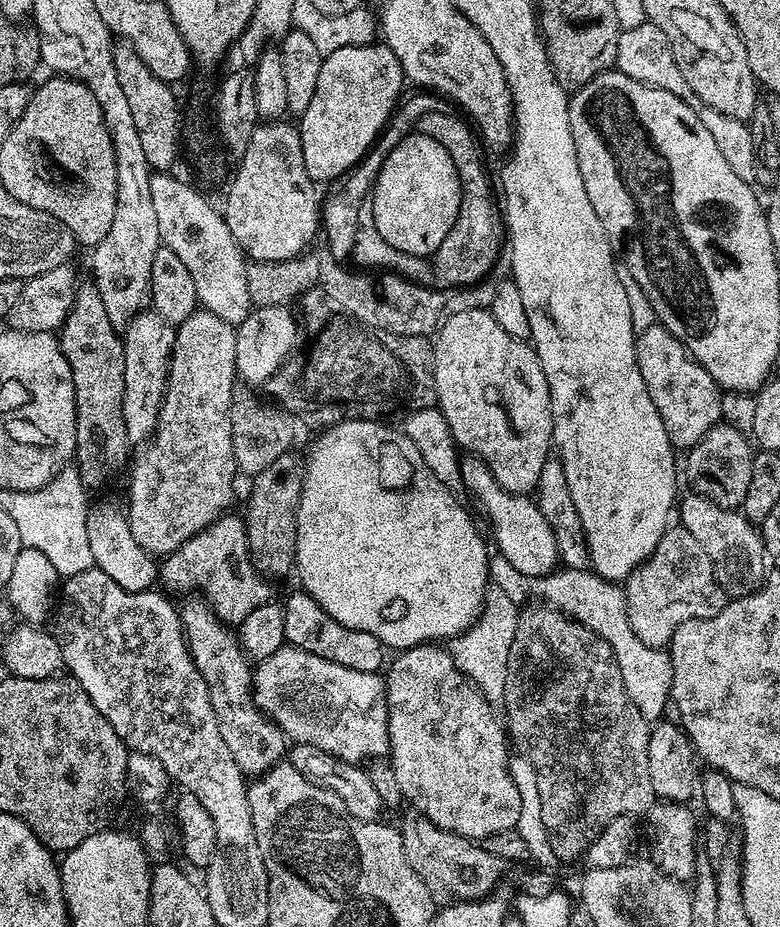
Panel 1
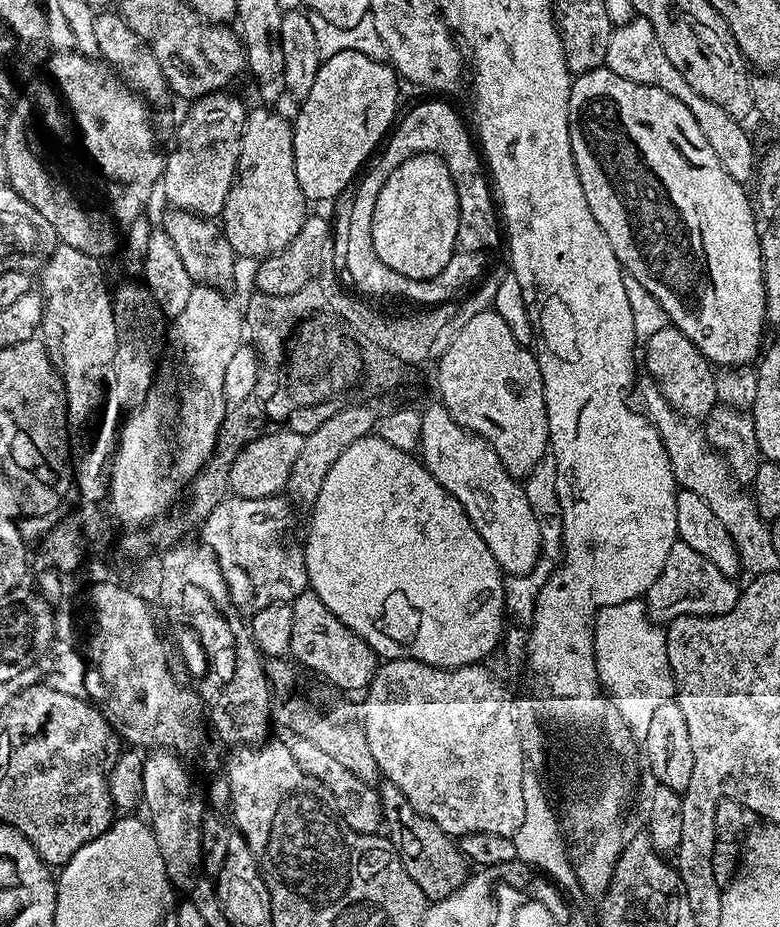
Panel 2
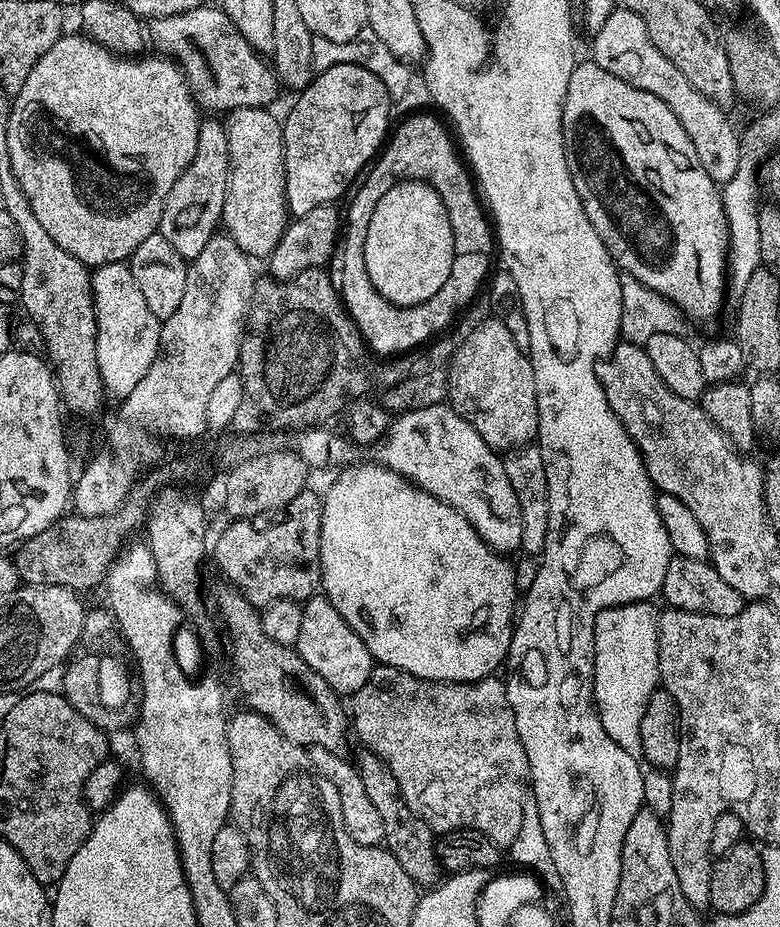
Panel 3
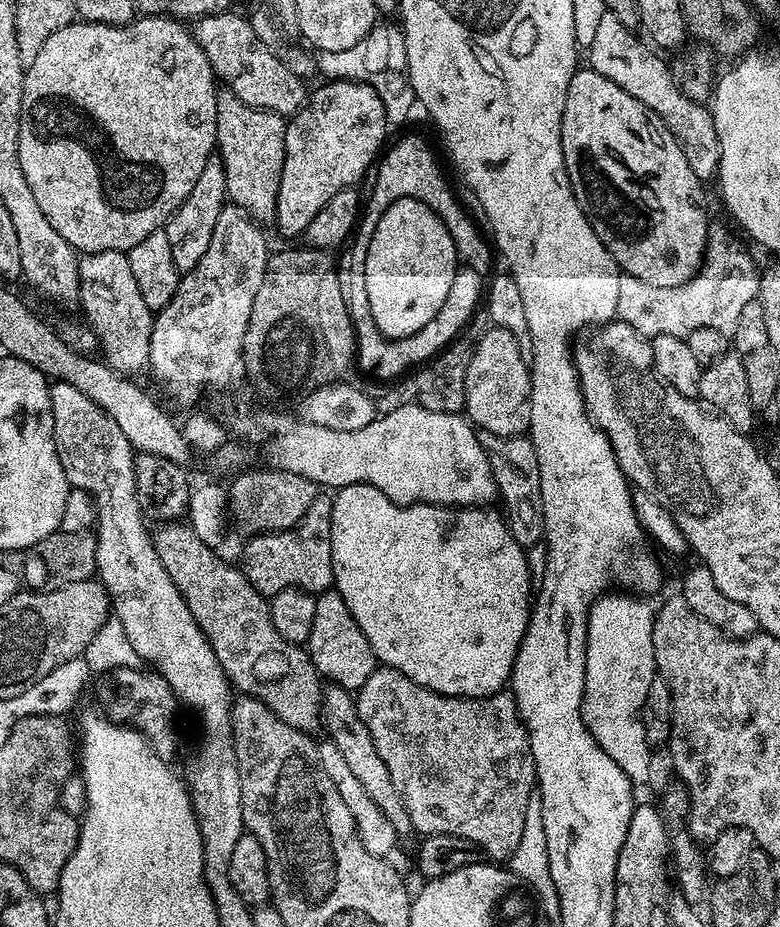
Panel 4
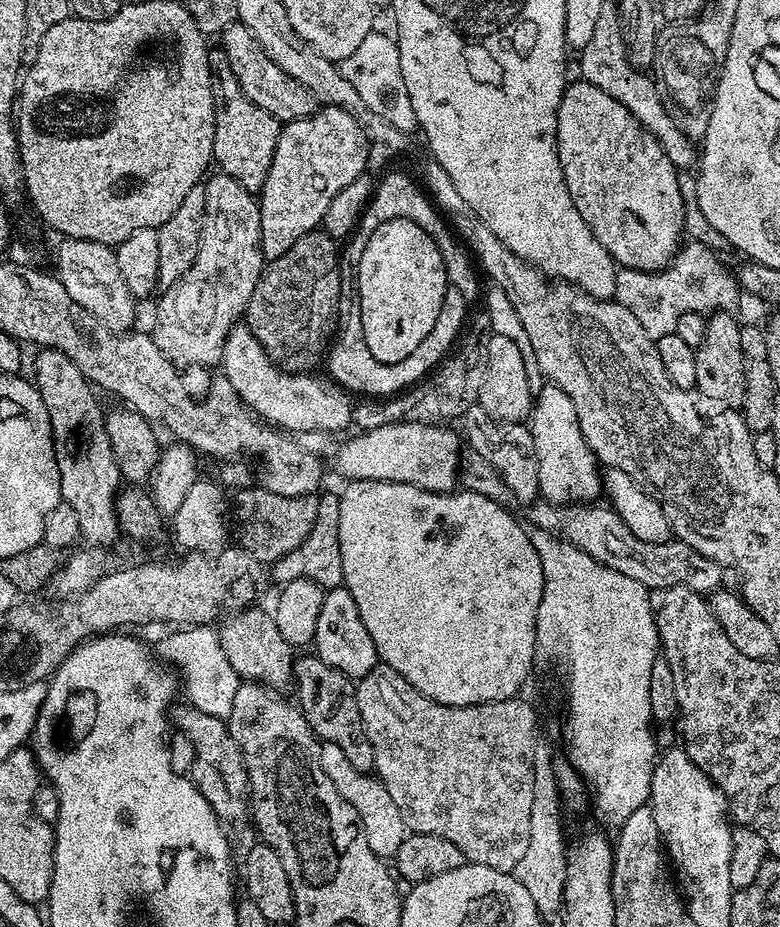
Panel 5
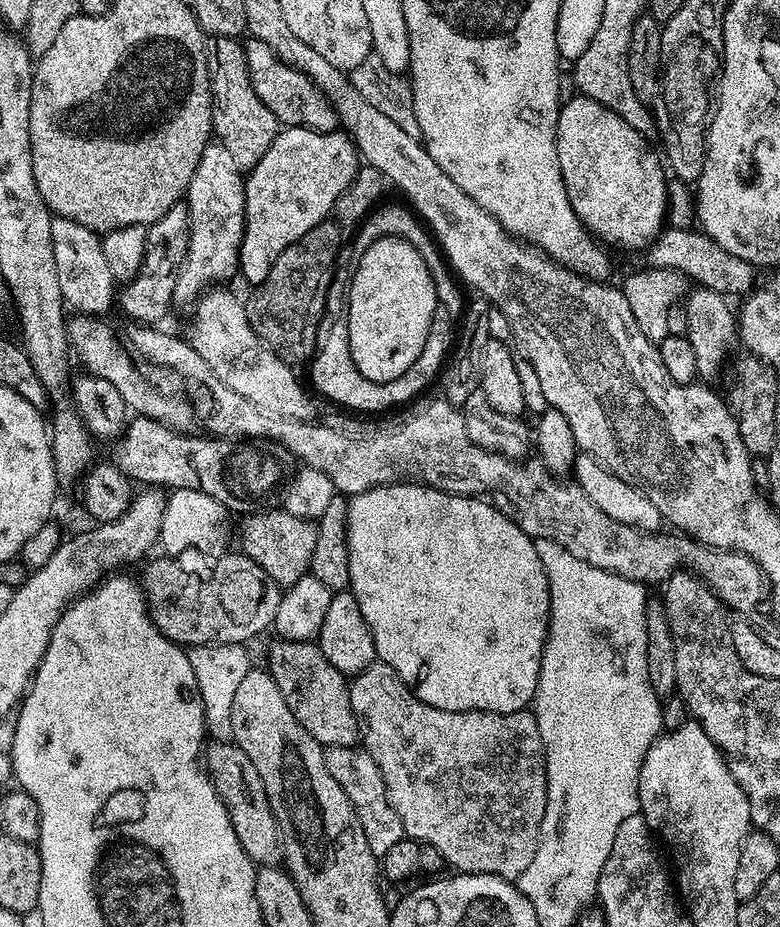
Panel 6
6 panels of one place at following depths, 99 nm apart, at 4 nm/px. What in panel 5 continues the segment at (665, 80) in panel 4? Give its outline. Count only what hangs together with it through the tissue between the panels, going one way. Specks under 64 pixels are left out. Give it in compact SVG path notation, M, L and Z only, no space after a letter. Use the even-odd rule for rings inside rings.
M606 6L602 14L598 14L594 35L590 37L590 42L586 42L584 48L579 49L578 56L580 56L579 75L583 80L598 86L598 90L606 90L610 98L618 98L618 102L622 102L622 106L626 106L626 110L634 114L636 121L659 142L666 158L670 158L670 162L677 170L691 169L697 163L697 145L681 130L680 123L664 103L657 81L647 71L638 69L629 62L628 51L620 33L620 21L616 19L615 7Z

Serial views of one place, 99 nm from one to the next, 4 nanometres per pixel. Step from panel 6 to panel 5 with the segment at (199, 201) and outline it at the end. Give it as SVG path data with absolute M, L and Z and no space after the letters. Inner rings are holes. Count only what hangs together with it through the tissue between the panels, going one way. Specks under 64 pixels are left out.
M221 172L213 174L215 175L212 178L210 176L203 185L206 204L203 208L202 233L197 257L182 278L163 289L156 308L154 326L150 328L150 335L158 350L182 370L186 370L188 366L220 364L229 330L239 323L241 316L247 311L249 298L254 292L254 286L257 285L264 265L261 254L259 201L253 193L248 192L229 175Z

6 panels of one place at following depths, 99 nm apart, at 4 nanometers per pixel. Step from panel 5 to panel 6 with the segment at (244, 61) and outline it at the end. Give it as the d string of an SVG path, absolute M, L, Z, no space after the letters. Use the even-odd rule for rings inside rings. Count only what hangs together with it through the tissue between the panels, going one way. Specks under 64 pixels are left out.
M249 39L244 44L244 53L246 54L246 66L248 67L248 77L254 86L254 94L270 106L270 110L276 115L277 121L281 125L289 128L309 128L315 132L335 132L338 128L338 119L336 110L331 102L310 82L310 78L304 73L286 66L266 46L266 42L261 40Z

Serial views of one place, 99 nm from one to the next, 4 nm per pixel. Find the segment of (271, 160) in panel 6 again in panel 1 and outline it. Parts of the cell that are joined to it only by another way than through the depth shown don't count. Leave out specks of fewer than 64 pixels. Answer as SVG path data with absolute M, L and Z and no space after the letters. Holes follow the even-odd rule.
M372 43L351 44L342 50L327 53L322 62L322 70L318 70L318 86L314 90L314 98L310 98L310 106L306 106L306 110L299 113L298 127L304 169L313 182L335 182L349 172L375 144L376 137L383 132L401 99L400 87L406 84L406 77L398 58L389 50L387 44Z

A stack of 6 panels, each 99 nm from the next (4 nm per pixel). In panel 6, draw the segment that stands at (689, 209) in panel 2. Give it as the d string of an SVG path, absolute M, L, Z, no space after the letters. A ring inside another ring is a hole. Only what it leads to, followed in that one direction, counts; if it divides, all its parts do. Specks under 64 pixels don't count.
M572 94L560 105L556 149L562 182L574 214L605 245L644 250L665 227L669 215L666 168L648 144L630 122L594 98Z

